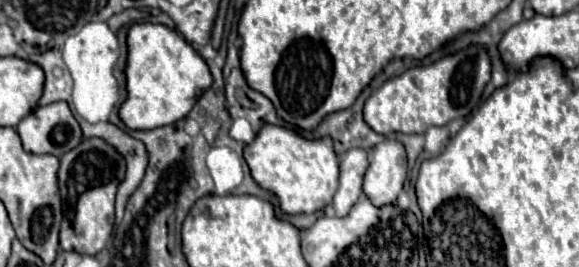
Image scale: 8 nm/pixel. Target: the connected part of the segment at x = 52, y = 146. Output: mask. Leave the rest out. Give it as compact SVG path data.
M50 103L36 107L16 127L22 145L30 153L64 155L82 141L80 125L68 103Z

